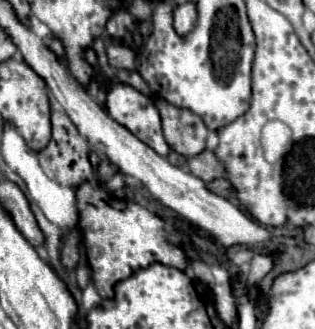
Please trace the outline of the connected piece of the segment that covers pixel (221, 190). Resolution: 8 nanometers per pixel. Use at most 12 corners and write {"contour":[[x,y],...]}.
{"contour":[[214,179],[206,187],[216,195],[230,195],[230,183]]}

